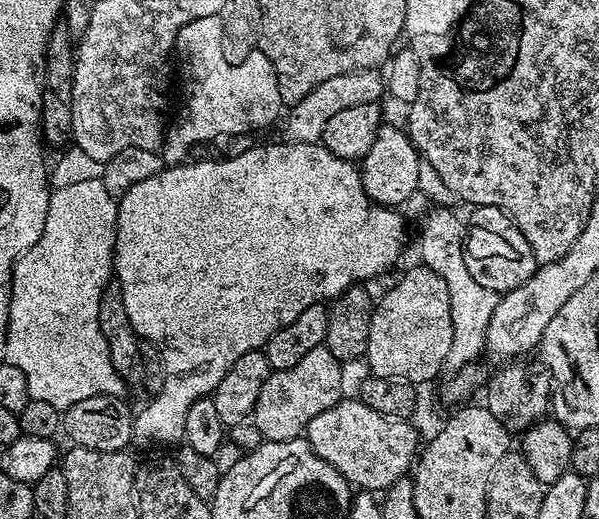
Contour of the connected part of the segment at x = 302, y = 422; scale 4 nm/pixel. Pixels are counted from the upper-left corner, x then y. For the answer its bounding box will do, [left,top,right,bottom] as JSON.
[250,346,345,442]

